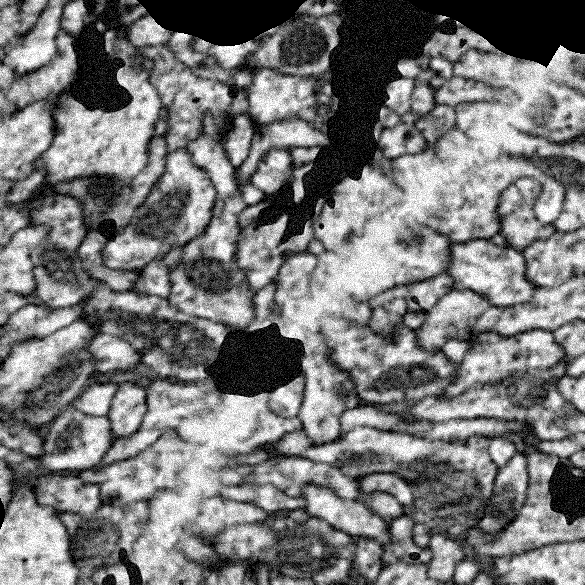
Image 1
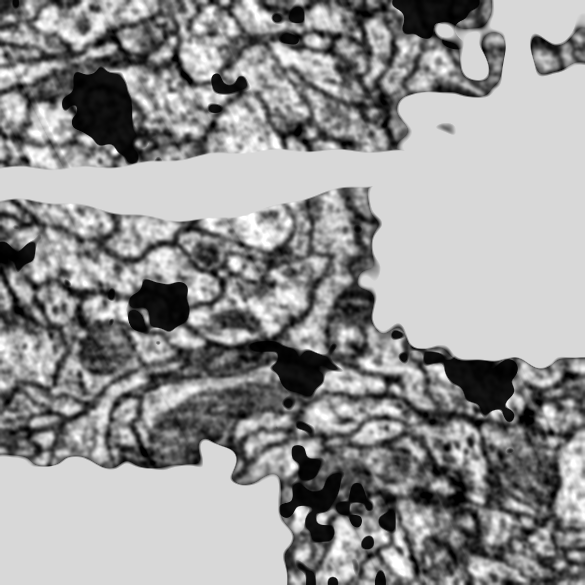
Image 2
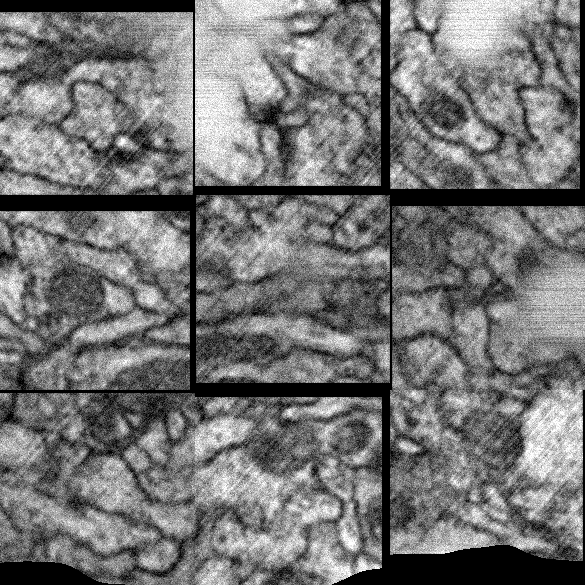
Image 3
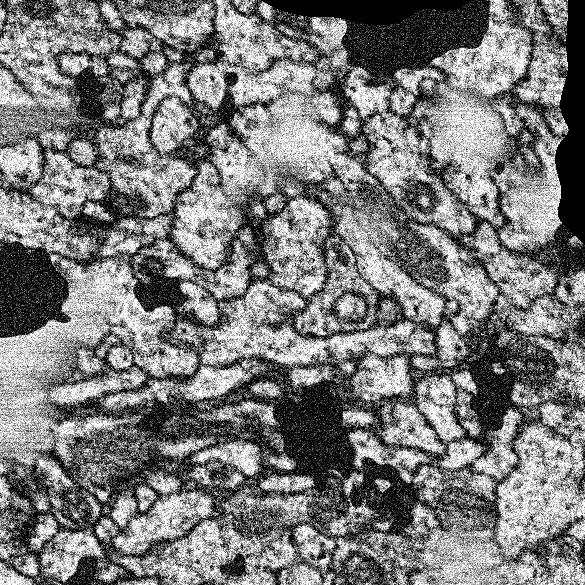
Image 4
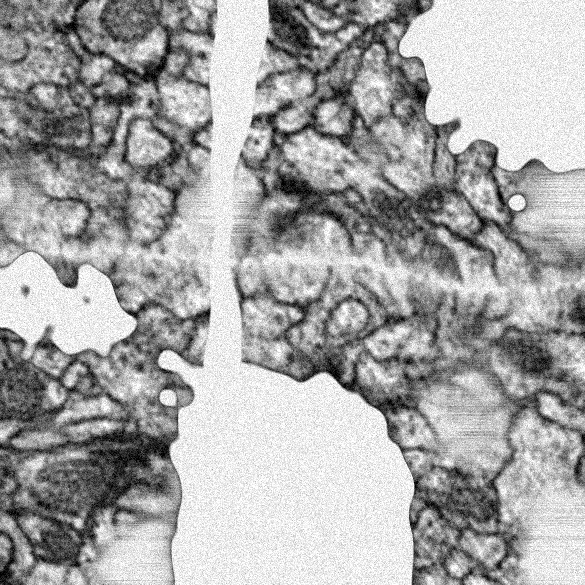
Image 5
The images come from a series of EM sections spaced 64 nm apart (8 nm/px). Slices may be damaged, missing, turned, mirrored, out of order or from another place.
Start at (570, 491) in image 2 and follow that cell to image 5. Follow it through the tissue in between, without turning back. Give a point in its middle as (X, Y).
(539, 483)

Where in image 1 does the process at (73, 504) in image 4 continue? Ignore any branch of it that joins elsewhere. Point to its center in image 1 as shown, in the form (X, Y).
(510, 492)

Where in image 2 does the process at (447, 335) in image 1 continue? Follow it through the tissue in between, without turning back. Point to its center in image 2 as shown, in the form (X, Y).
(166, 269)

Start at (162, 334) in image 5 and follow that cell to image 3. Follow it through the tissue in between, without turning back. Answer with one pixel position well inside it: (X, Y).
(217, 206)

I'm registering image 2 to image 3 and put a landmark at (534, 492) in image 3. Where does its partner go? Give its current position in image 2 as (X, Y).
(576, 532)

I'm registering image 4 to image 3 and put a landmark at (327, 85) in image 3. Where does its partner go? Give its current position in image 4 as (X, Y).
(303, 171)

